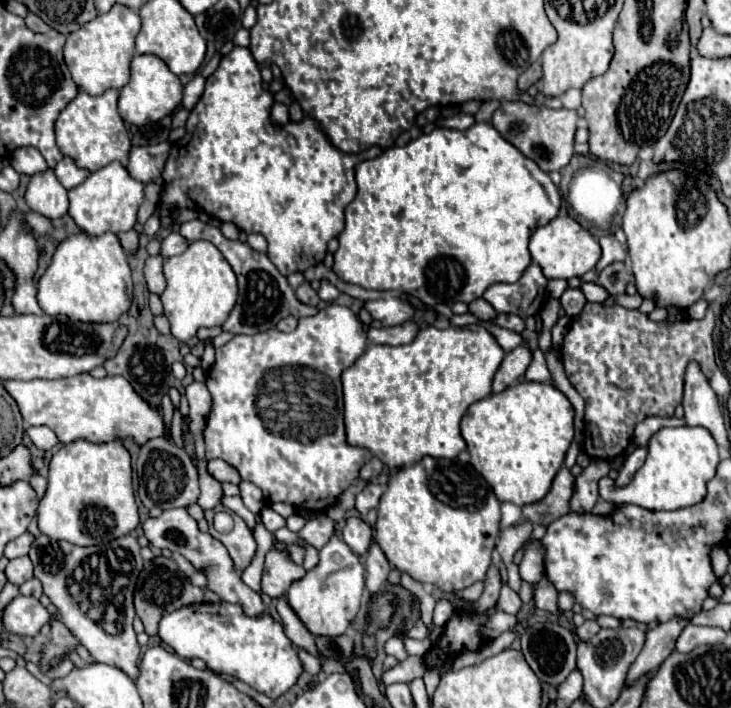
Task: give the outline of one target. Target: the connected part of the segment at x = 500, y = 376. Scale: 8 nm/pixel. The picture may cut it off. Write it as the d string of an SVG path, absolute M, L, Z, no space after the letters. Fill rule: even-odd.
M517 346L509 354L505 354L495 378L493 378L493 392L503 392L507 386L515 384L519 376L525 374L527 366L531 362L531 350L525 346Z

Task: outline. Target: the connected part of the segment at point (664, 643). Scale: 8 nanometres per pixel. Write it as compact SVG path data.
M673 618L647 632L645 646L627 672L625 686L633 686L635 682L639 682L639 678L655 672L661 666L661 662L675 650L675 640L685 624L687 624L685 620Z

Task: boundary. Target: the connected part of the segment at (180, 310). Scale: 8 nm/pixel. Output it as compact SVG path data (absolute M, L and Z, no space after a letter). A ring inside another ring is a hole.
M207 240L191 242L183 254L165 260L163 274L167 288L161 294L161 302L171 324L171 334L177 340L189 342L197 336L199 328L221 326L227 320L237 300L237 278L215 244Z

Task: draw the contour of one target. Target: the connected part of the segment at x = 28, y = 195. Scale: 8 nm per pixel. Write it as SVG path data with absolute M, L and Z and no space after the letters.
M51 168L47 172L31 178L27 192L25 192L25 202L33 212L37 212L49 220L65 216L67 204L69 204L67 190L59 184L59 180L55 178Z

